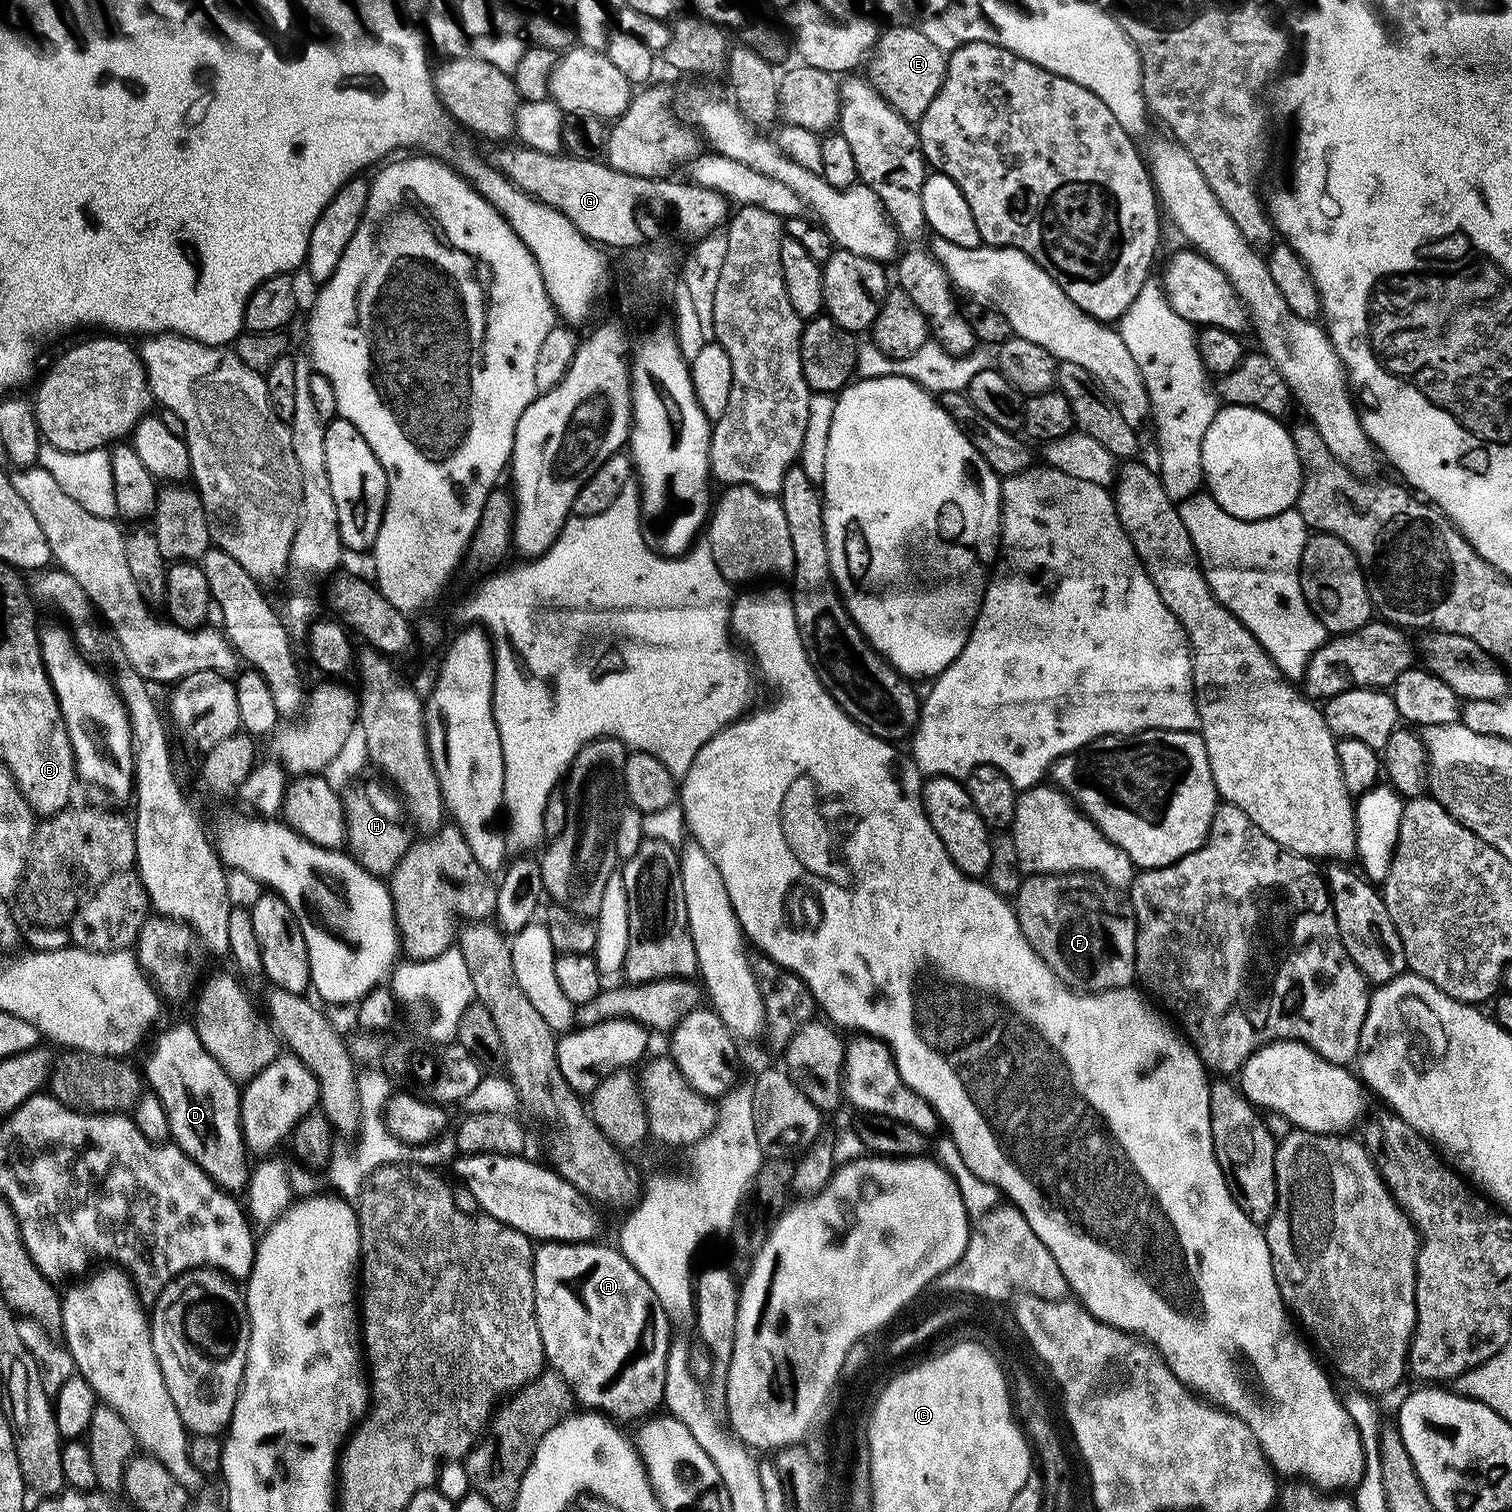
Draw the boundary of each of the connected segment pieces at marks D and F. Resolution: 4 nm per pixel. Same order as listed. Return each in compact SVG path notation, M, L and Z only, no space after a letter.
M180 1024L162 1031L156 1038L150 1054L142 1067L145 1081L148 1082L155 1097L163 1102L167 1112L169 1137L177 1148L200 1167L218 1187L227 1192L243 1191L250 1179L246 1168L248 1151L244 1145L240 1124L240 1088L227 1074L225 1069L207 1052L191 1024Z
M1032 874L1021 879L1014 907L1022 934L1057 980L1088 994L1106 994L1112 988L1127 988L1137 979L1135 935L1123 936L1116 925L1116 916L1126 912L1120 896L1117 889L1092 874Z

